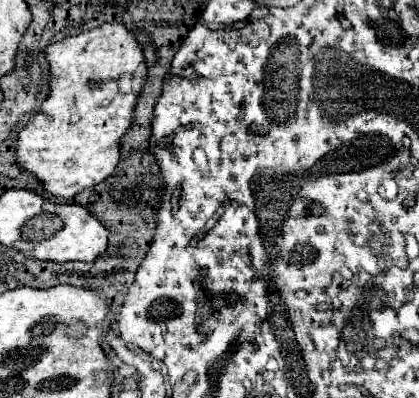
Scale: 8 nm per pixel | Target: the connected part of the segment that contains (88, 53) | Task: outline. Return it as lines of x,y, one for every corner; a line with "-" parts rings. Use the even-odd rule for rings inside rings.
104,23
86,33
66,37
54,45
48,45
46,59
52,73
50,95
42,103
40,113
18,135
18,165
38,177
48,193
70,199
84,189
102,183
108,175
114,173
120,161
120,139
132,127
136,101
146,83
146,59
134,31
130,31
124,23
-
124,73
132,73
130,95
122,93
118,85
118,79

